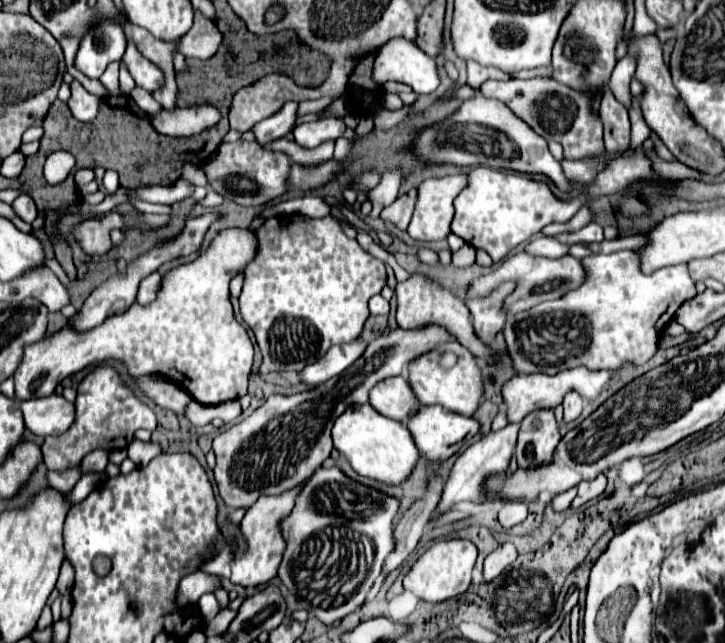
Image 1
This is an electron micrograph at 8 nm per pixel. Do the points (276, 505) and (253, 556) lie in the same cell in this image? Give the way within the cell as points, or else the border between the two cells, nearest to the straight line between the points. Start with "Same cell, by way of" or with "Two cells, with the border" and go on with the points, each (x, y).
Same cell, by way of (273, 517)

